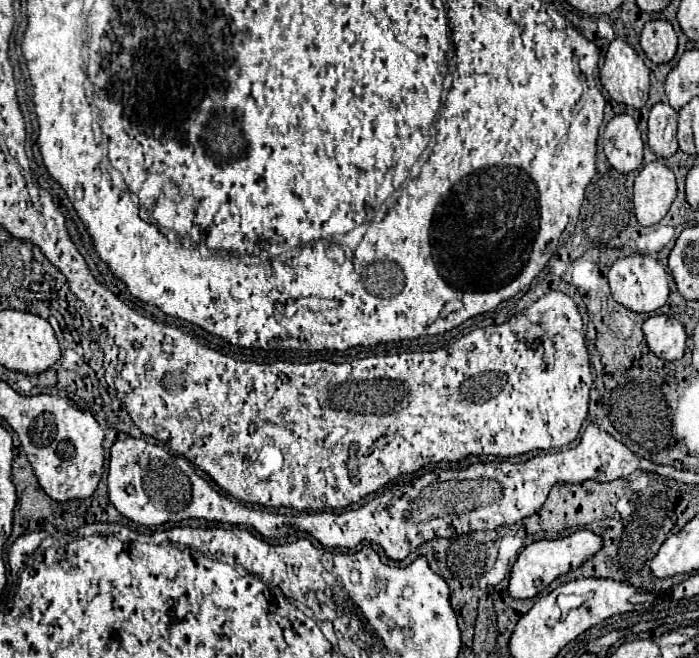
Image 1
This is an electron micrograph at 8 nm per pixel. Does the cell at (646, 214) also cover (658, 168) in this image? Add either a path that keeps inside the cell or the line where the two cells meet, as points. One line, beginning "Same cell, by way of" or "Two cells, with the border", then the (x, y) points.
Same cell, by way of (656, 193)

